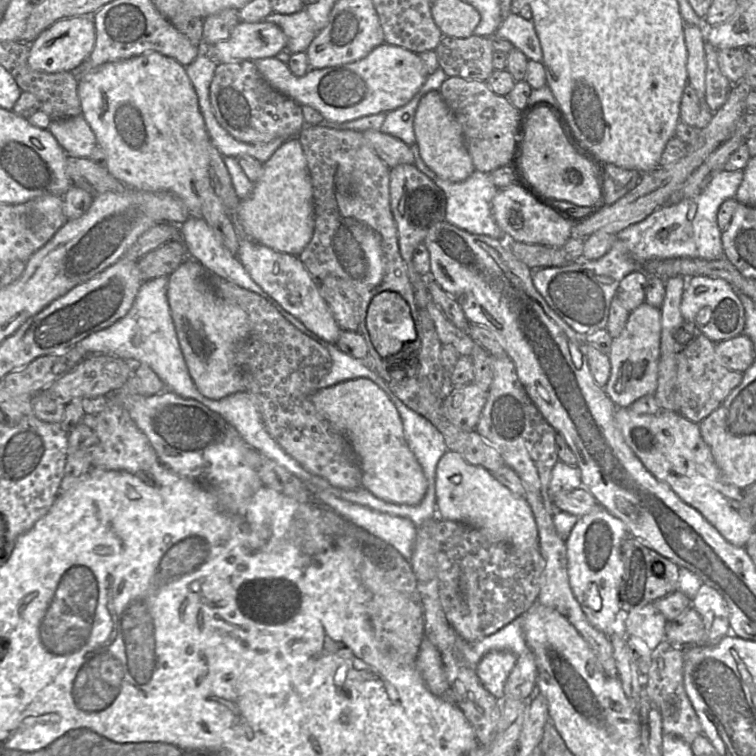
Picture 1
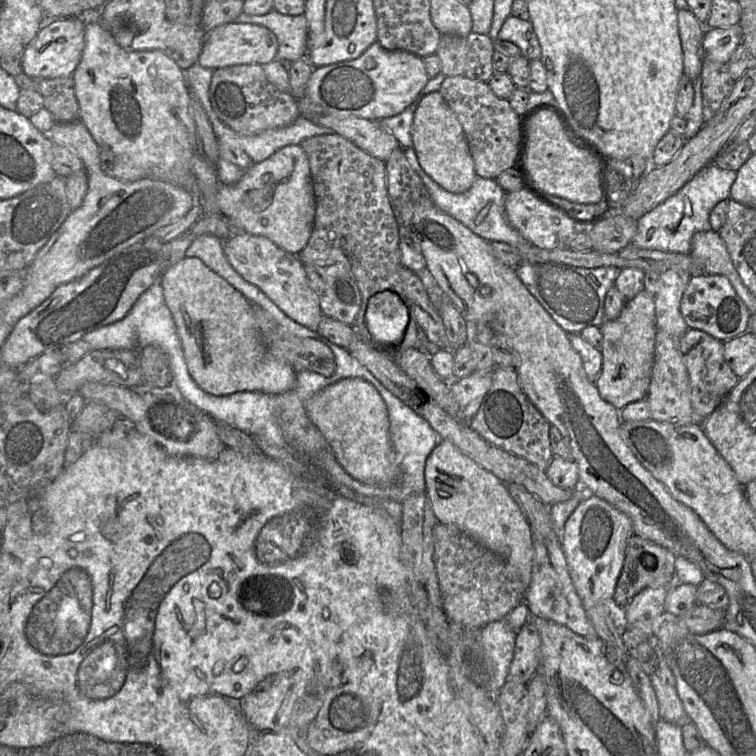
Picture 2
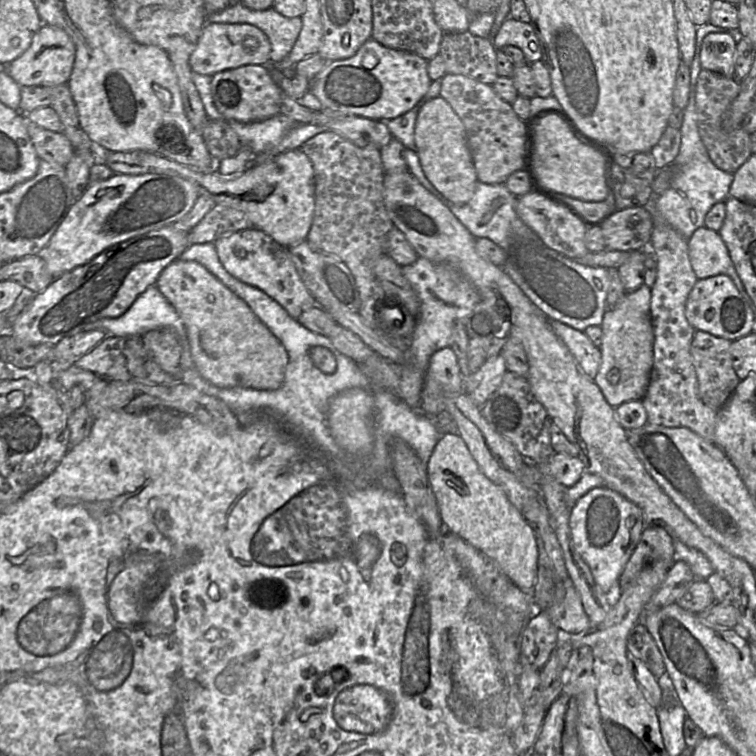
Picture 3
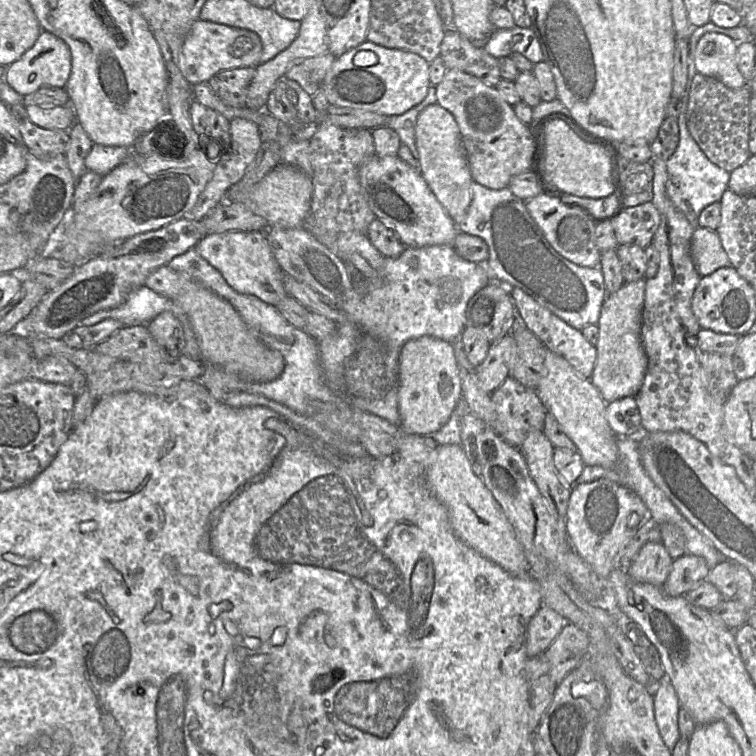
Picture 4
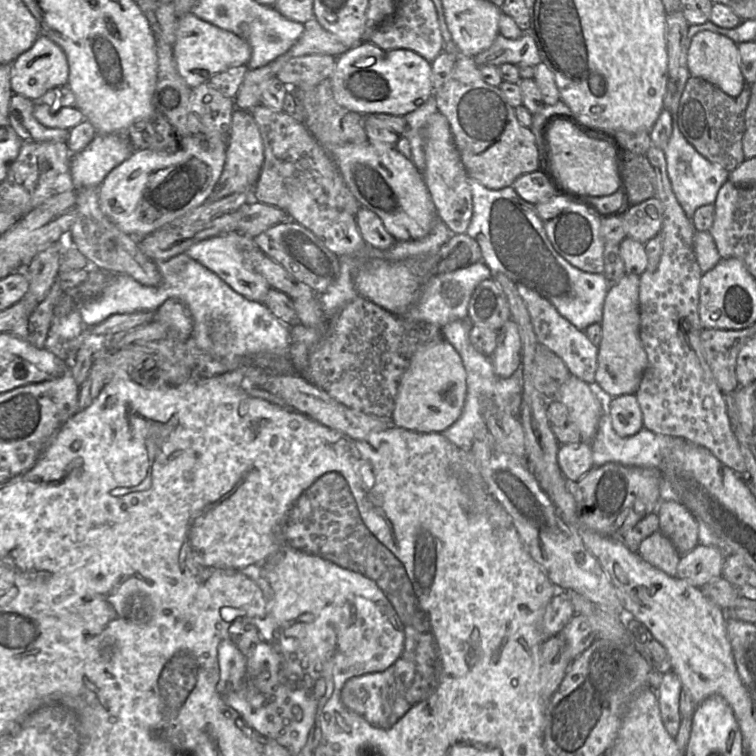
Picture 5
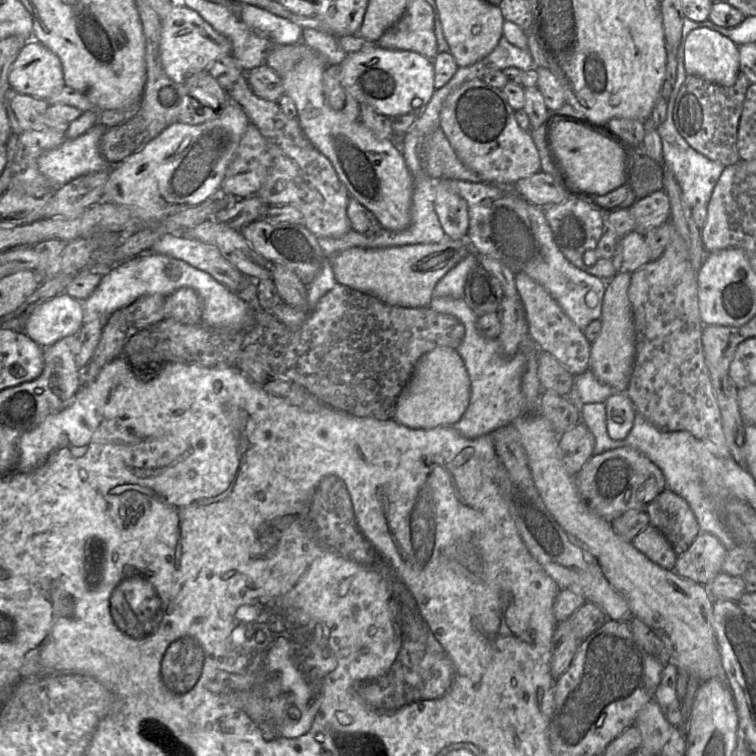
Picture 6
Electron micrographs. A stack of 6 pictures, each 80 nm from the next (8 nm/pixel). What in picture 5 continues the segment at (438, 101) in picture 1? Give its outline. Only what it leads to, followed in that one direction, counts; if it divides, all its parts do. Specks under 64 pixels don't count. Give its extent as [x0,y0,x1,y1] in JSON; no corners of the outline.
[422,111,473,234]

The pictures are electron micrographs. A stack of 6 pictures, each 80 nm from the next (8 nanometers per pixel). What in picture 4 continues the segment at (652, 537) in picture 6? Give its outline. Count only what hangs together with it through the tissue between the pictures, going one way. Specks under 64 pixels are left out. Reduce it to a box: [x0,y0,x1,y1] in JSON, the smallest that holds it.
[628,542,673,587]

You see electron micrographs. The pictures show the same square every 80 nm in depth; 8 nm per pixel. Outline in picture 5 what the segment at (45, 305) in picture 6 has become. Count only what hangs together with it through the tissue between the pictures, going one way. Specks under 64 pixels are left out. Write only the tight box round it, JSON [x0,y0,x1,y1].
[46,308,89,361]

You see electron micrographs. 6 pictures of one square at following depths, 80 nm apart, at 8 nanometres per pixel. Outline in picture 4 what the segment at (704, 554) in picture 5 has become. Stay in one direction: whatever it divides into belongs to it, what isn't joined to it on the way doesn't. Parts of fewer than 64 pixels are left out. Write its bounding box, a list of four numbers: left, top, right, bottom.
[663,554,711,597]

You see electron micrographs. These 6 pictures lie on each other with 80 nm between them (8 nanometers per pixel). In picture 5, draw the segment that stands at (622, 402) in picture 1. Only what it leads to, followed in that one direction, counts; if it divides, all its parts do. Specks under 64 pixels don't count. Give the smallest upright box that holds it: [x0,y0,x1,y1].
[594,273,648,398]

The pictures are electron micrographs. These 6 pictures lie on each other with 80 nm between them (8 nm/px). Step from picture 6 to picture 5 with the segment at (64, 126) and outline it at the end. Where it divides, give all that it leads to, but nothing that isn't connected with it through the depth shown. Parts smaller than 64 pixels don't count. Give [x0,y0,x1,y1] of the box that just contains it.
[8,94,68,142]

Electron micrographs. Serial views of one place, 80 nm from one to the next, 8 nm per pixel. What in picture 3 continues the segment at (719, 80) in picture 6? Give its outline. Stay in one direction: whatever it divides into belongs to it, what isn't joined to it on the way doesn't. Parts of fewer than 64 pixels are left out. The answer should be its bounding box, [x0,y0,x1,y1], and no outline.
[700,31,739,78]

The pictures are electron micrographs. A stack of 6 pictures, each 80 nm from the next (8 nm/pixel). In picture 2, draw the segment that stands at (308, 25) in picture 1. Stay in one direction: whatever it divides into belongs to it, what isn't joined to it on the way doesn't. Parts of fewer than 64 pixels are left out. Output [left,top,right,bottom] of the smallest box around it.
[235,9,307,63]

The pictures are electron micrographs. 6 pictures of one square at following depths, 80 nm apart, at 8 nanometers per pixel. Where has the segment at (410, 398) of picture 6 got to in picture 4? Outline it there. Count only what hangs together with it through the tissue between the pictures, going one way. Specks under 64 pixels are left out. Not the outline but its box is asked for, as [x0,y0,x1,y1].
[396,336,462,436]

